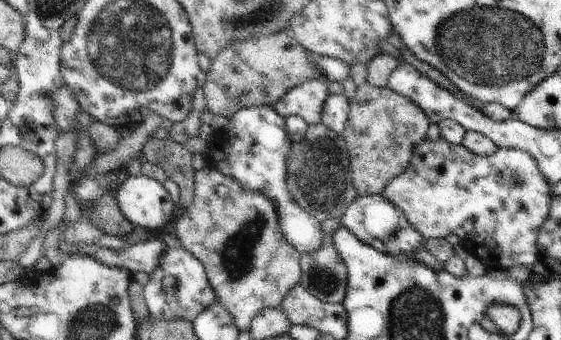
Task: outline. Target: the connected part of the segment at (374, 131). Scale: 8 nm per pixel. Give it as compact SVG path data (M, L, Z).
M364 83L349 100L348 125L344 136L350 156L350 169L358 196L382 194L386 186L410 165L412 152L426 140L430 119L412 99L398 95L390 87Z

